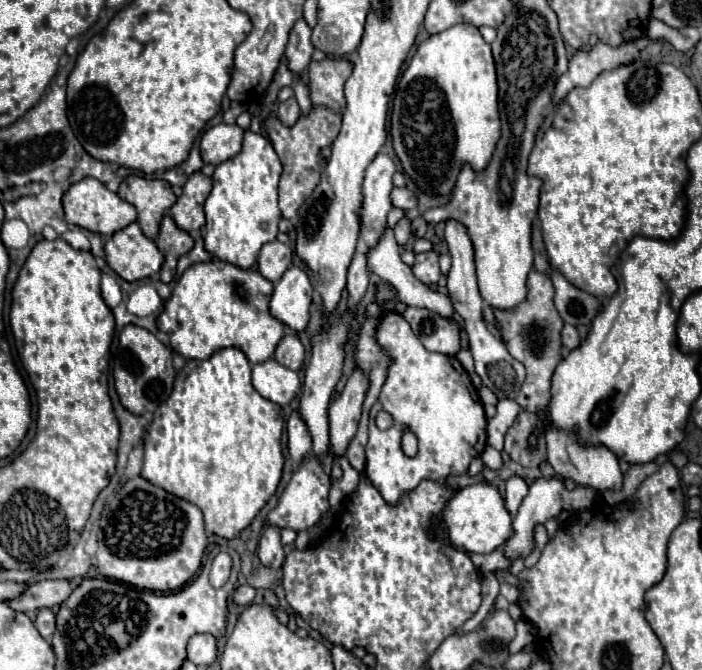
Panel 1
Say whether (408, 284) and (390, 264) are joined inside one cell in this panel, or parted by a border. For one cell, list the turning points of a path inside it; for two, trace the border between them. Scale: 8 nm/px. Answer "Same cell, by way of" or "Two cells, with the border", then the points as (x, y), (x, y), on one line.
Same cell, by way of (398, 274)

